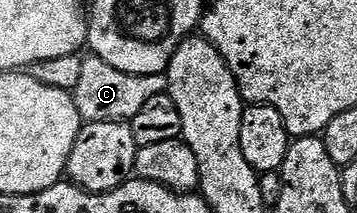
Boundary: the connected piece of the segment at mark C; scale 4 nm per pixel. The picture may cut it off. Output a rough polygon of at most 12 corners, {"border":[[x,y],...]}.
{"border":[[94,55],[73,96],[85,123],[129,121],[168,77],[132,75]]}

